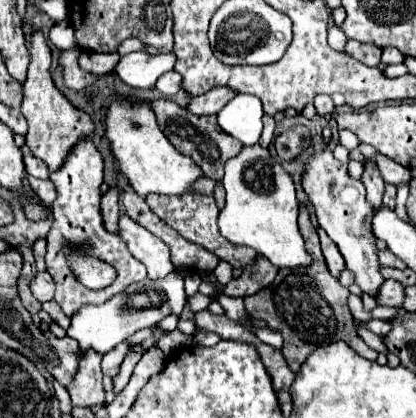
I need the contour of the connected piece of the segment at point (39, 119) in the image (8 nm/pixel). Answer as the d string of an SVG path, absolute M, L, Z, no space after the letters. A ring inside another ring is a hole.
M42 32L32 34L30 42L30 66L28 66L28 78L22 84L24 86L24 102L22 102L22 114L28 120L28 134L26 134L26 146L32 150L34 156L46 162L50 172L56 172L70 150L76 146L78 140L92 138L94 134L94 122L86 112L80 112L74 108L54 86L50 76L50 62L52 54L46 44L46 38Z

